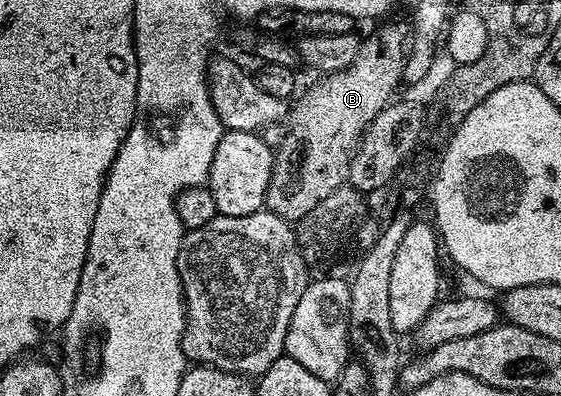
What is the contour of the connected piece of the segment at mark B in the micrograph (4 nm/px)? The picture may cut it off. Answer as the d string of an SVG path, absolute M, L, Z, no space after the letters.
M392 26L378 27L376 34L370 35L368 39L365 37L361 41L358 56L350 65L333 74L317 77L315 79L317 82L304 95L301 93L291 103L284 139L274 150L272 175L266 192L267 209L278 217L285 218L289 224L296 224L299 218L307 219L320 202L326 200L326 196L330 196L348 182L348 168L360 148L360 141L368 125L397 97L396 89L404 82L409 38L407 29L395 30Z

